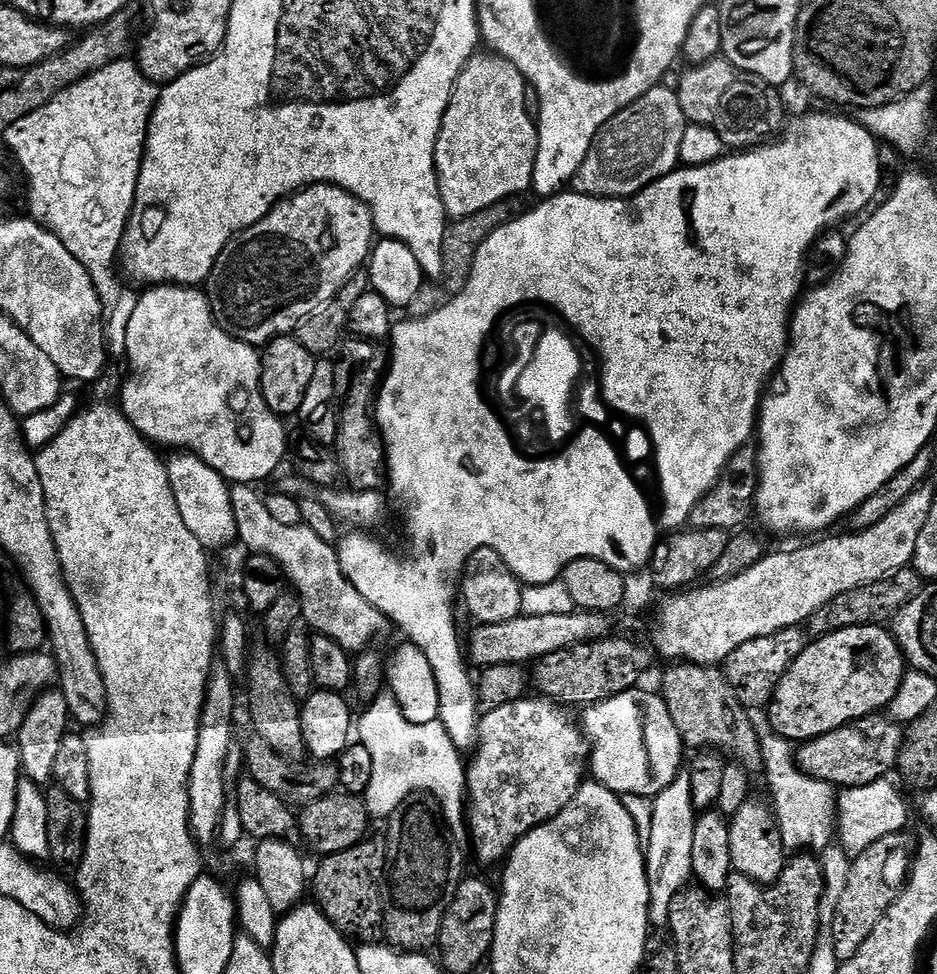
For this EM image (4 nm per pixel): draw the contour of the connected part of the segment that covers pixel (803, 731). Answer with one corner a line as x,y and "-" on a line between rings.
863,624
815,637
804,647
802,654
794,658
782,682
778,682
772,702
766,709
766,715
772,719
771,731
791,742
803,742
818,738
822,734
830,734
830,730
838,730
851,720
860,720
863,716
879,713
887,709
898,694
905,671
904,654
887,627

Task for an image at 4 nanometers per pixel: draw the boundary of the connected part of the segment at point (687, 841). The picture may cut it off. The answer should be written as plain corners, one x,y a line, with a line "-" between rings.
679,775
670,786
666,786
654,797
651,804
653,806
653,825
644,853
644,869
648,875
648,889
650,890
648,919
655,927
657,924
658,927
667,929
670,906
674,898
685,891
693,879
690,854
694,850
694,826
698,809
694,806
688,775

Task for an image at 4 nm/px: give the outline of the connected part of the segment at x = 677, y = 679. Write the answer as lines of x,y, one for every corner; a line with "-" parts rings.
687,662
673,663
664,672
662,695
669,707
670,716
674,718
689,749
719,749
749,770
761,767
761,733
756,733
756,728
748,717
751,716
749,709
736,696
719,667

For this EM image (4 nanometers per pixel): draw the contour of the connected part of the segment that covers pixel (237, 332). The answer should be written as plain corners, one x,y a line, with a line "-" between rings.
313,184
283,200
276,207
258,221
250,226
245,232
239,232
230,243
222,250
214,270
209,274
206,281
206,295
212,303
212,311
215,312
217,320
227,332
232,333
237,340
245,340
253,346
267,345
268,341
275,336
287,336
295,333
296,327
310,314
314,314
319,308
329,304
338,294
338,290
355,272
365,267
366,261
374,247
374,229
372,227
372,211
364,205
359,198
352,196
346,190
337,188
334,184

